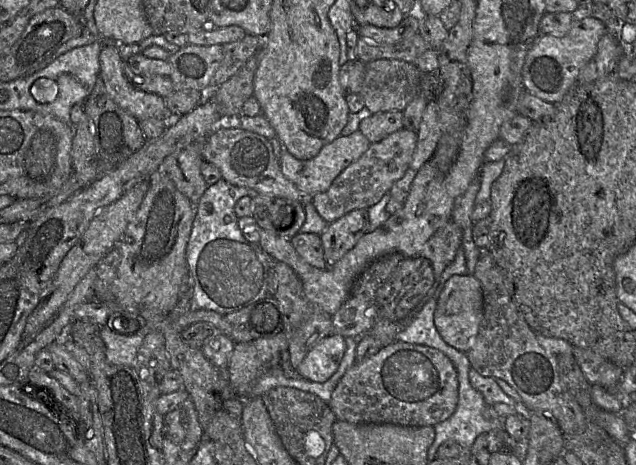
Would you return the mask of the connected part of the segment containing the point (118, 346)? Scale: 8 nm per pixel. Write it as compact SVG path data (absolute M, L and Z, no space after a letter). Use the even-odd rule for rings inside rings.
M114 316L108 319L107 324L100 326L99 333L106 347L106 359L115 365L134 367L138 350L144 341L145 334L140 333L140 327L132 334L129 329L134 325L130 318ZM113 321L116 323L113 324ZM115 326L115 330L111 328Z

